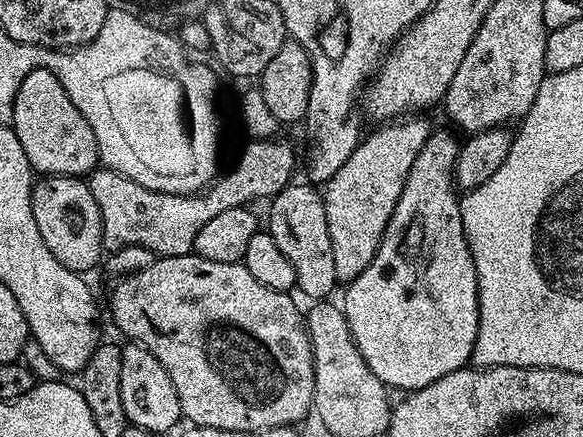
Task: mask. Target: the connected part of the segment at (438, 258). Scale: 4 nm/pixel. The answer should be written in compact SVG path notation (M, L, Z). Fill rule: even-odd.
M441 129L438 131L430 132L427 143L423 143L423 151L419 151L418 158L415 159L415 164L412 165L411 171L407 175L407 183L403 183L403 195L399 195L399 203L395 203L395 211L391 215L391 219L387 223L387 227L383 231L383 239L379 243L379 251L375 251L375 259L371 259L371 263L367 263L367 267L363 267L363 271L351 282L348 282L347 288L349 289L345 293L345 301L343 300L343 308L345 310L345 318L347 323L351 327L351 335L355 339L355 343L359 347L359 351L363 355L363 359L371 371L375 371L375 375L379 380L384 383L390 390L396 391L396 389L405 389L401 391L412 391L414 389L422 389L427 387L427 383L435 383L435 379L443 379L443 375L451 375L451 371L459 371L466 368L472 362L473 348L475 347L475 339L479 335L479 283L477 282L477 276L475 275L475 259L471 259L471 247L467 243L467 235L463 231L463 215L461 214L461 203L459 200L458 190L455 188L455 182L453 180L453 168L457 162L457 151L459 148L458 138L453 138L447 130Z

